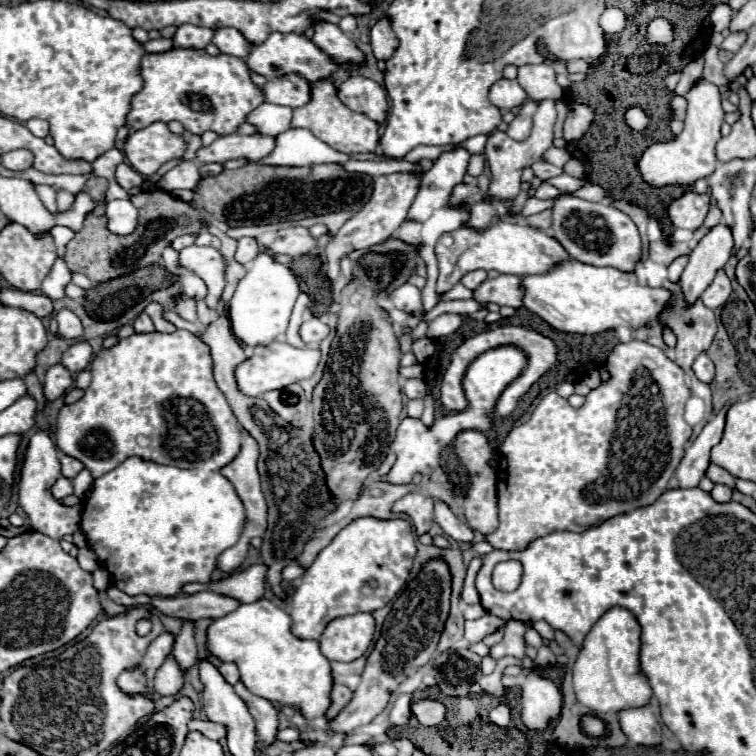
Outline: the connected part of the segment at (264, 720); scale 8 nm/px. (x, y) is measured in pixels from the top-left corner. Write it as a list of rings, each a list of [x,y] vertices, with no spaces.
[[[236,682],[236,694],[246,702],[252,718],[256,720],[256,730],[260,738],[260,746],[270,744],[278,734],[278,710],[272,704],[256,694],[252,694],[242,682]]]

